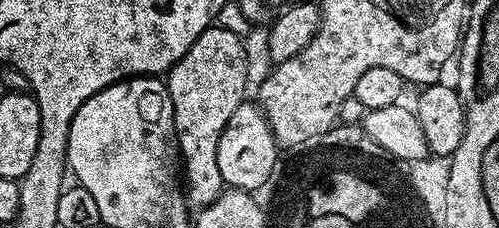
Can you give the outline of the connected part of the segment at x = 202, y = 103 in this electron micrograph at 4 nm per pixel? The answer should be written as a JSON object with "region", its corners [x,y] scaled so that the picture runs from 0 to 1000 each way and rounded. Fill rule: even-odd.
{"region":[[[437,110],[413,118],[387,180],[375,254],[333,316],[335,399],[347,443],[351,605],[371,737],[371,851],[385,912],[417,908],[451,829],[443,741],[435,724],[435,618],[459,513],[497,430],[495,206],[475,145]]]}

